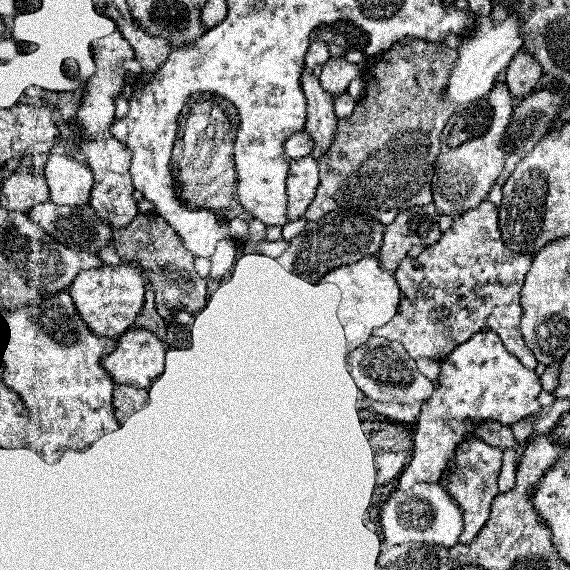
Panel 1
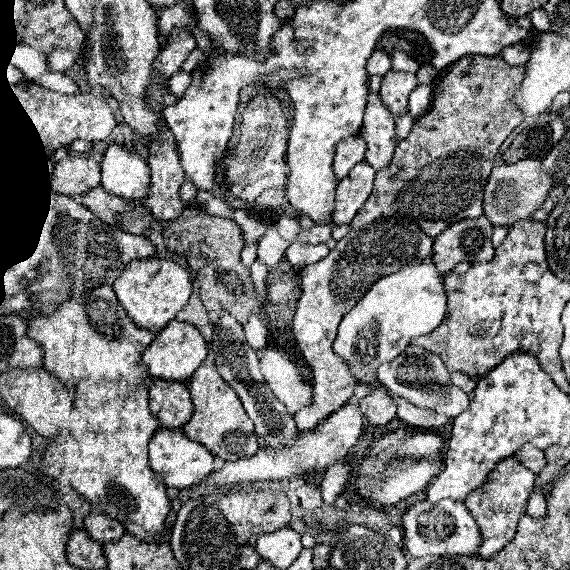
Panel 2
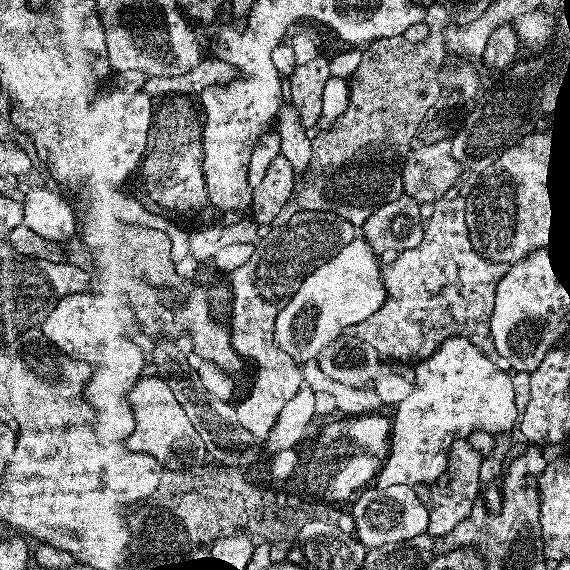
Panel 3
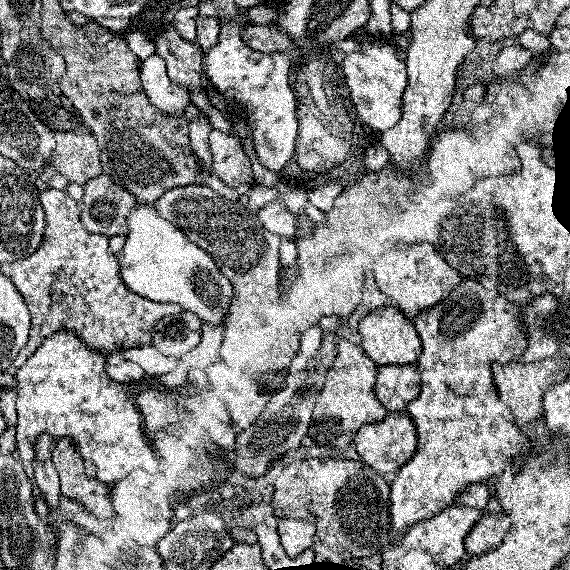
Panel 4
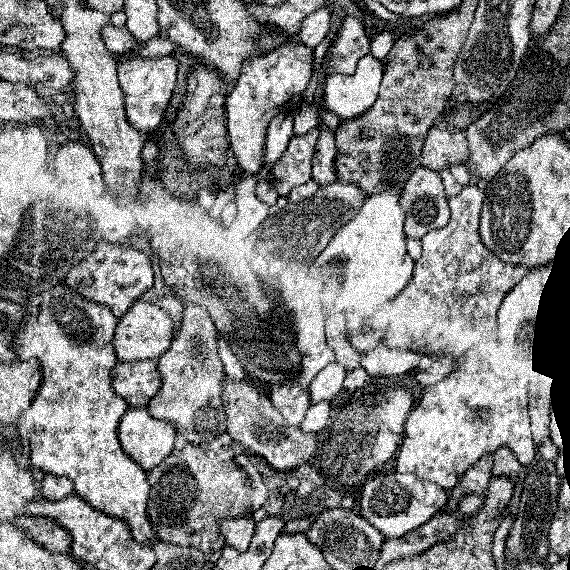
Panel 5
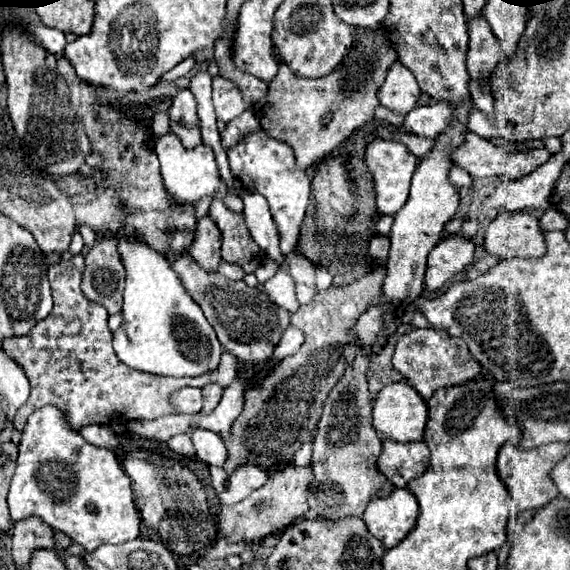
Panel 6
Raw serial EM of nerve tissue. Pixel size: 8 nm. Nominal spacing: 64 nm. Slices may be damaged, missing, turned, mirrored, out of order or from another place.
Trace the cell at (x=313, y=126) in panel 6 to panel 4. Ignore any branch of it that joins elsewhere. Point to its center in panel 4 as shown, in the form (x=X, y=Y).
(x=335, y=0)

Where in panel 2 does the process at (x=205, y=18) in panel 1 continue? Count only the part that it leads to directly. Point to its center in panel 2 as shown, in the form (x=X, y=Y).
(x=283, y=11)

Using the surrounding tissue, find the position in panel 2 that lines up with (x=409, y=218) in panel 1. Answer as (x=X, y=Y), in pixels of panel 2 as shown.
(x=457, y=230)

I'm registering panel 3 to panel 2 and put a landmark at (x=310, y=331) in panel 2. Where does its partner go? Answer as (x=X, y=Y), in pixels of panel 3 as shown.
(x=243, y=330)

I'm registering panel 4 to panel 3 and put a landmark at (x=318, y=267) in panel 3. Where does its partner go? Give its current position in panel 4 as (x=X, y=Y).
(x=193, y=241)

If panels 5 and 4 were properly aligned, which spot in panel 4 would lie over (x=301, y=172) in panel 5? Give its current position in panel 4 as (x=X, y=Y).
(x=223, y=174)

